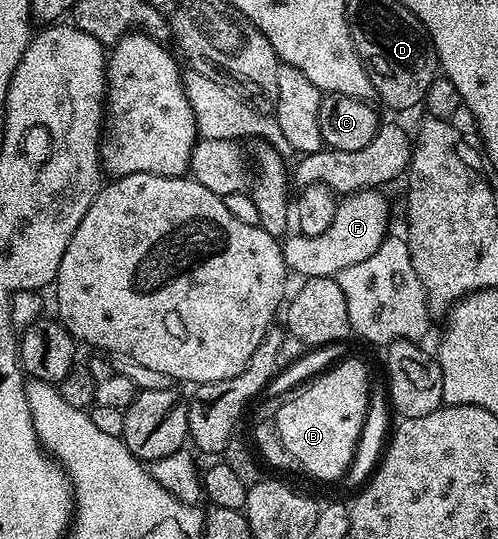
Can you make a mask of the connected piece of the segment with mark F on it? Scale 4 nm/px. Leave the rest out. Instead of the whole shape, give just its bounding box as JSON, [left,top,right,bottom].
[282,190,390,278]

